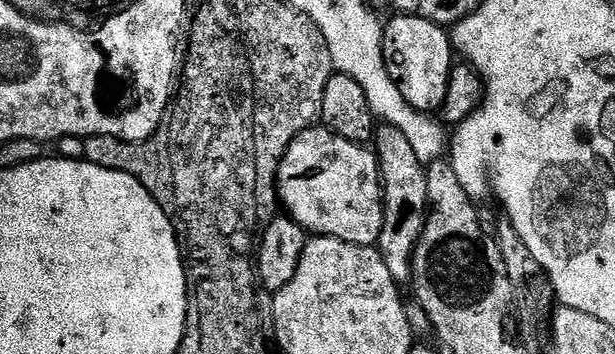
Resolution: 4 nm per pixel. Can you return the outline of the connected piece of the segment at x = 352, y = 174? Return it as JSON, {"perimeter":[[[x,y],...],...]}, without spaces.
{"perimeter":[[[324,127],[303,130],[287,147],[277,172],[277,195],[284,212],[318,237],[343,239],[352,245],[376,246],[383,231],[385,196],[381,194],[381,168],[372,148],[356,141],[348,141]]]}

